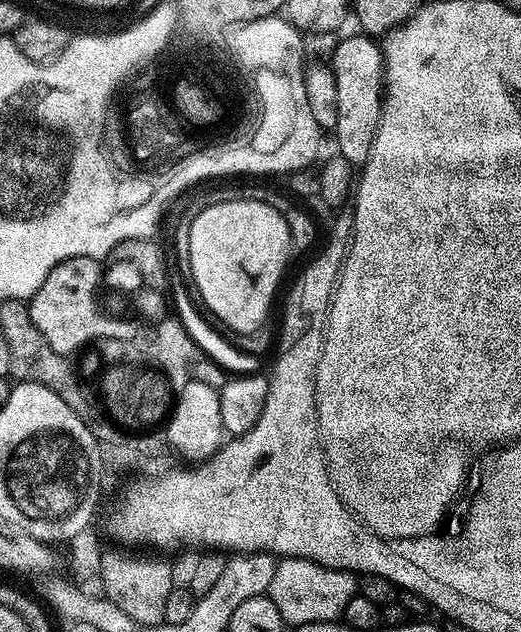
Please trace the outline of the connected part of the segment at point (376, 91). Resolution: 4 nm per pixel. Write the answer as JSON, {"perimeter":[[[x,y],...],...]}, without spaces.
{"perimeter":[[[355,35],[340,41],[332,53],[330,68],[338,93],[338,123],[334,130],[339,156],[351,164],[367,162],[380,122],[384,95],[384,55],[381,46],[367,35]]]}

